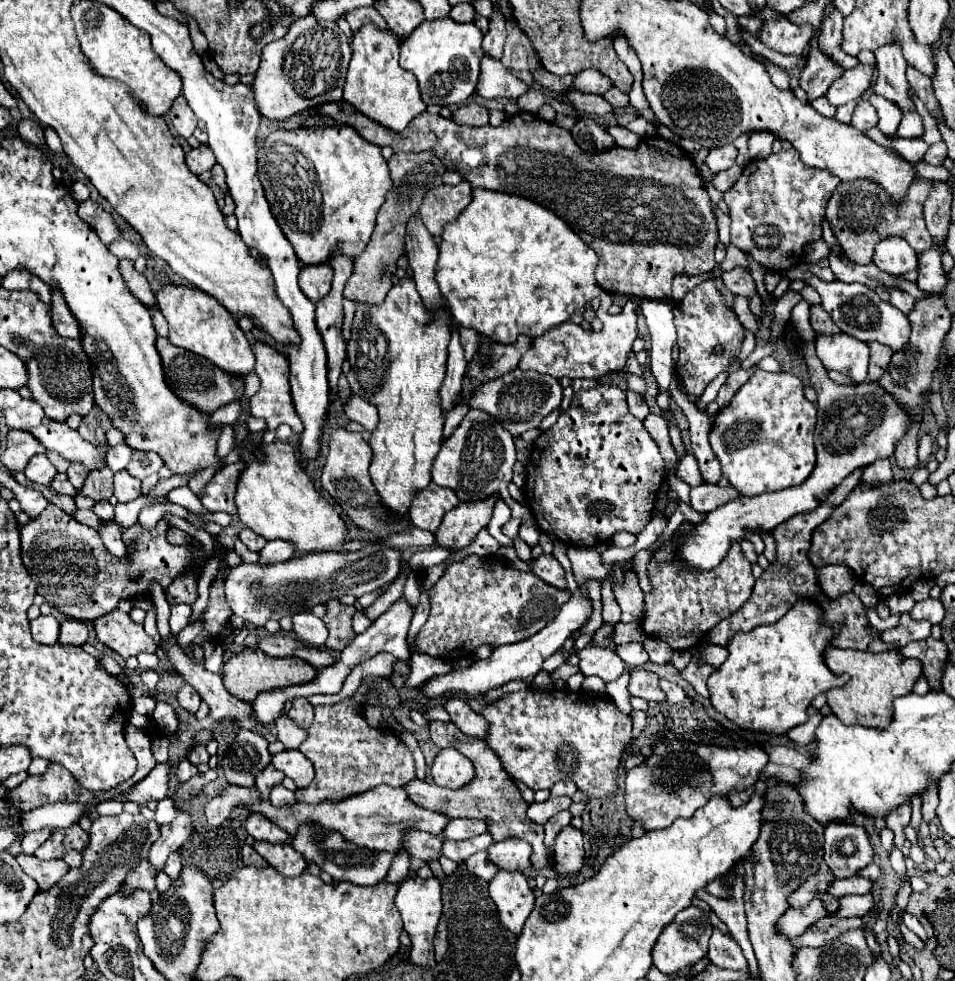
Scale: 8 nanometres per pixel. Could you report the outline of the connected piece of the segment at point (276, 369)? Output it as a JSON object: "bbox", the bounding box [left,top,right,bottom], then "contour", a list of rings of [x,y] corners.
{"bbox":[250,342,304,434],"contour":[[[254,342],[252,344],[254,356],[256,356],[256,374],[260,378],[260,390],[250,398],[250,412],[256,418],[264,418],[268,422],[268,430],[276,430],[280,424],[288,424],[296,434],[300,434],[304,430],[294,404],[292,404],[292,396],[290,396],[290,384],[288,384],[288,362],[286,356],[276,352],[272,346],[264,344],[264,342]]]}

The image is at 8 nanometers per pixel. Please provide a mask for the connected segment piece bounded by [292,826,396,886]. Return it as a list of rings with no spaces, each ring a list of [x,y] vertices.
[[[304,826],[298,830],[298,836],[294,838],[292,846],[304,854],[306,860],[314,860],[318,862],[318,866],[328,872],[334,880],[342,882],[348,880],[352,884],[360,884],[360,886],[372,886],[378,884],[380,880],[386,878],[392,862],[394,862],[394,854],[386,854],[386,852],[374,852],[374,850],[364,850],[362,846],[352,846],[352,842],[344,842],[344,838],[340,838],[340,834],[328,834],[326,842],[322,844],[314,844],[312,842],[312,826]]]

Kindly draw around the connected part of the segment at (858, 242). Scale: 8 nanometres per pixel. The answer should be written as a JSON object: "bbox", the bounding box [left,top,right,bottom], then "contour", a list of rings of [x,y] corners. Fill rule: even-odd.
{"bbox":[826,180,932,264],"contour":[[[916,180],[904,196],[904,202],[900,202],[900,206],[892,206],[892,198],[888,198],[888,194],[884,194],[876,182],[840,182],[828,200],[826,220],[830,222],[832,232],[846,256],[856,264],[870,264],[874,246],[888,236],[904,238],[920,254],[932,246],[932,238],[926,230],[922,212],[928,190],[932,190],[932,186],[928,186],[928,180]]]}

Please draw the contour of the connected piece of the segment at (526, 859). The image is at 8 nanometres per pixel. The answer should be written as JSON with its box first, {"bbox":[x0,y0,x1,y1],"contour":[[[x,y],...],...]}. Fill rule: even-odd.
{"bbox":[488,838,532,872],"contour":[[[510,838],[510,840],[502,840],[502,842],[492,842],[492,846],[488,848],[488,858],[502,870],[508,872],[526,872],[532,868],[530,864],[530,854],[532,848],[528,842],[518,840],[518,838]]]}

